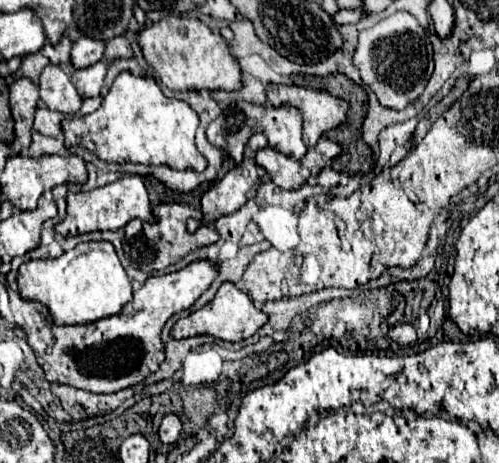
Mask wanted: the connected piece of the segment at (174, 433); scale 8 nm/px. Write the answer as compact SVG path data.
M167 414L159 426L159 438L163 444L173 444L177 442L181 434L181 420L175 414Z

